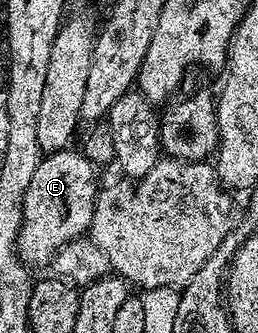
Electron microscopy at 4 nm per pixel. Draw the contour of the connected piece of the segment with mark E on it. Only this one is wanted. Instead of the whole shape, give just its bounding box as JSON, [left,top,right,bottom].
[16,147,97,267]

